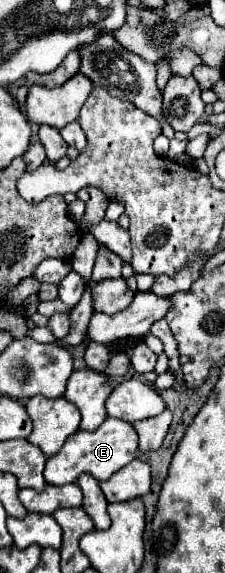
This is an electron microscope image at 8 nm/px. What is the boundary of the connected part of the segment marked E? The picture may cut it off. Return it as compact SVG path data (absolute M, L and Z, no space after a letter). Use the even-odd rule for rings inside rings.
M106 418L102 422L102 426L98 426L94 432L78 430L76 434L72 434L64 442L62 450L56 456L48 458L46 468L44 468L44 478L48 484L64 486L64 484L76 482L80 474L88 472L98 482L104 482L112 474L116 474L120 468L130 464L136 458L136 450L138 450L138 436L136 436L134 426L128 422L122 422L118 418Z

